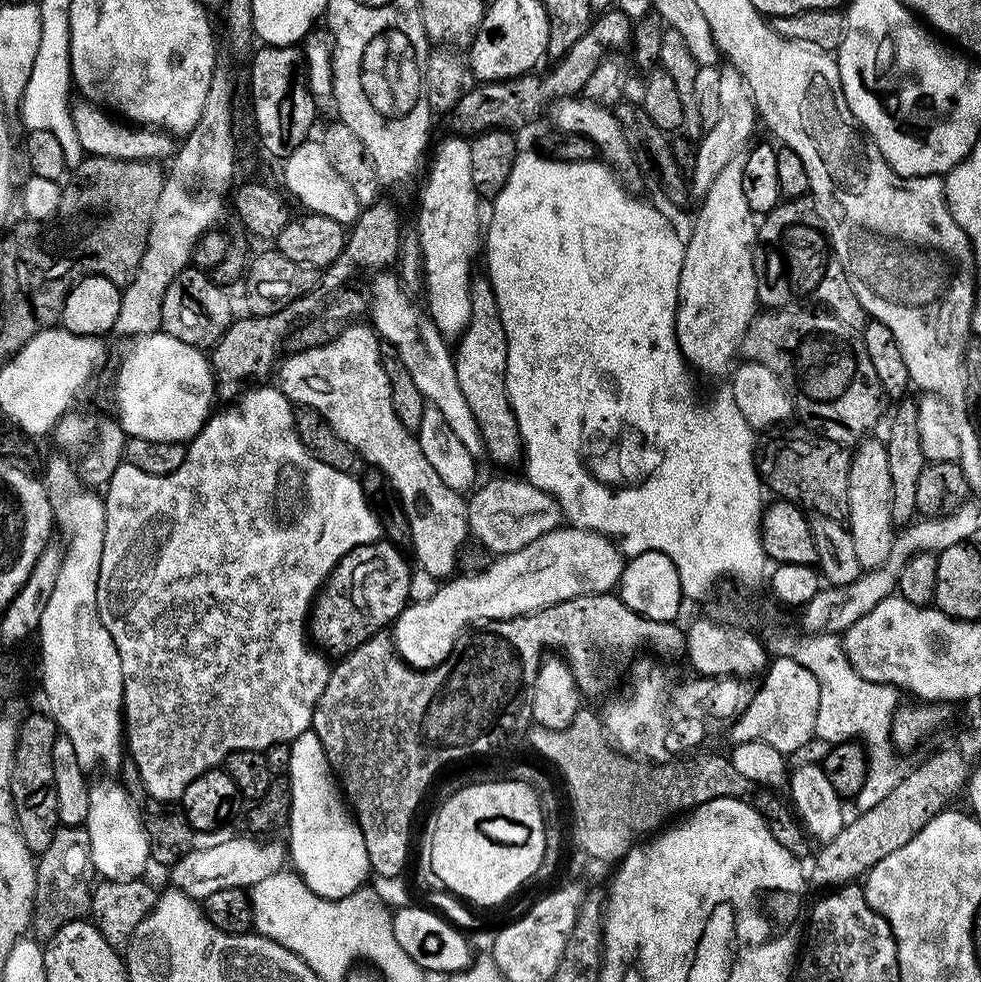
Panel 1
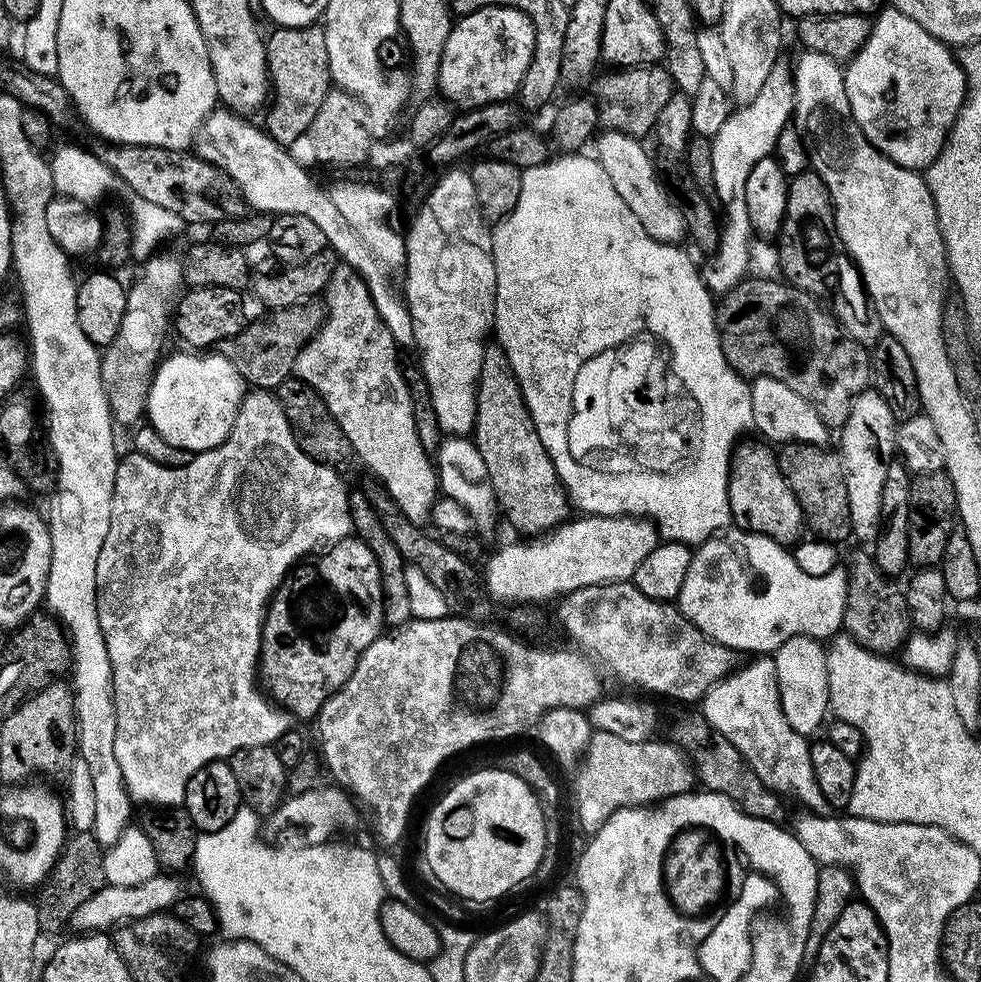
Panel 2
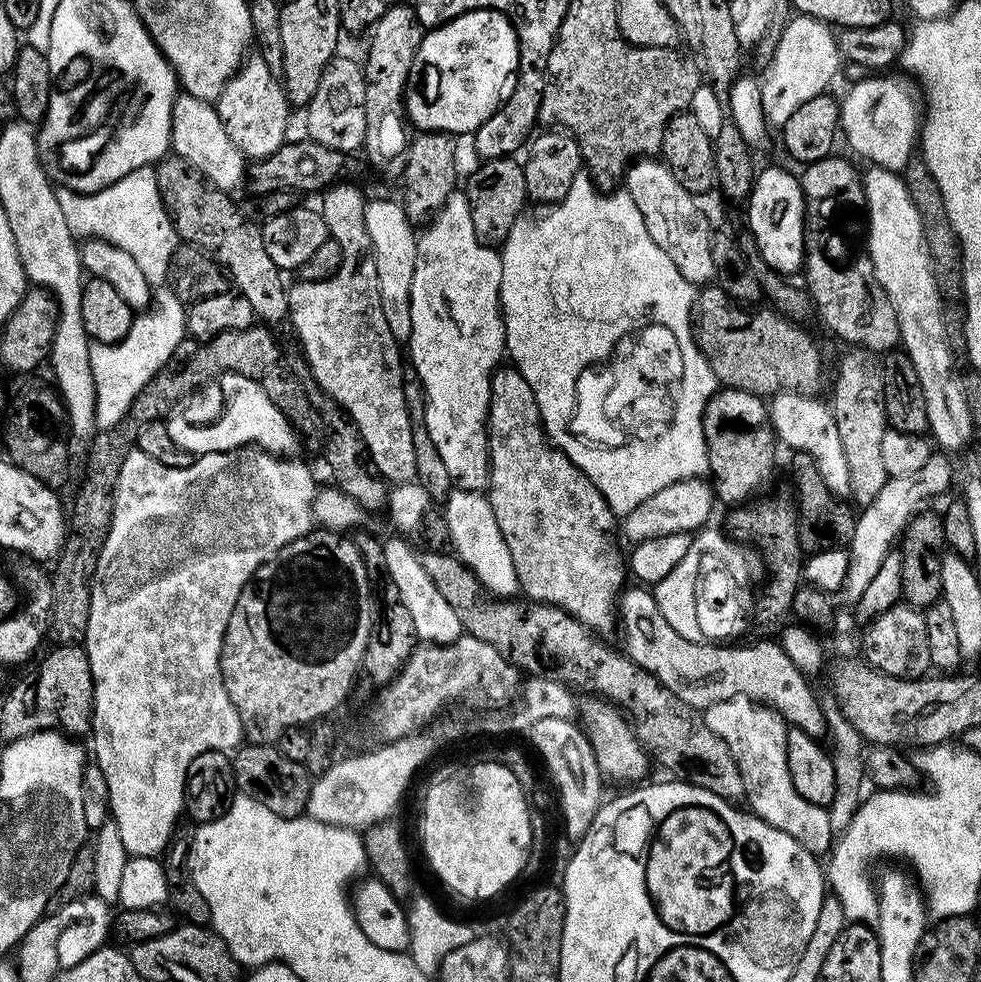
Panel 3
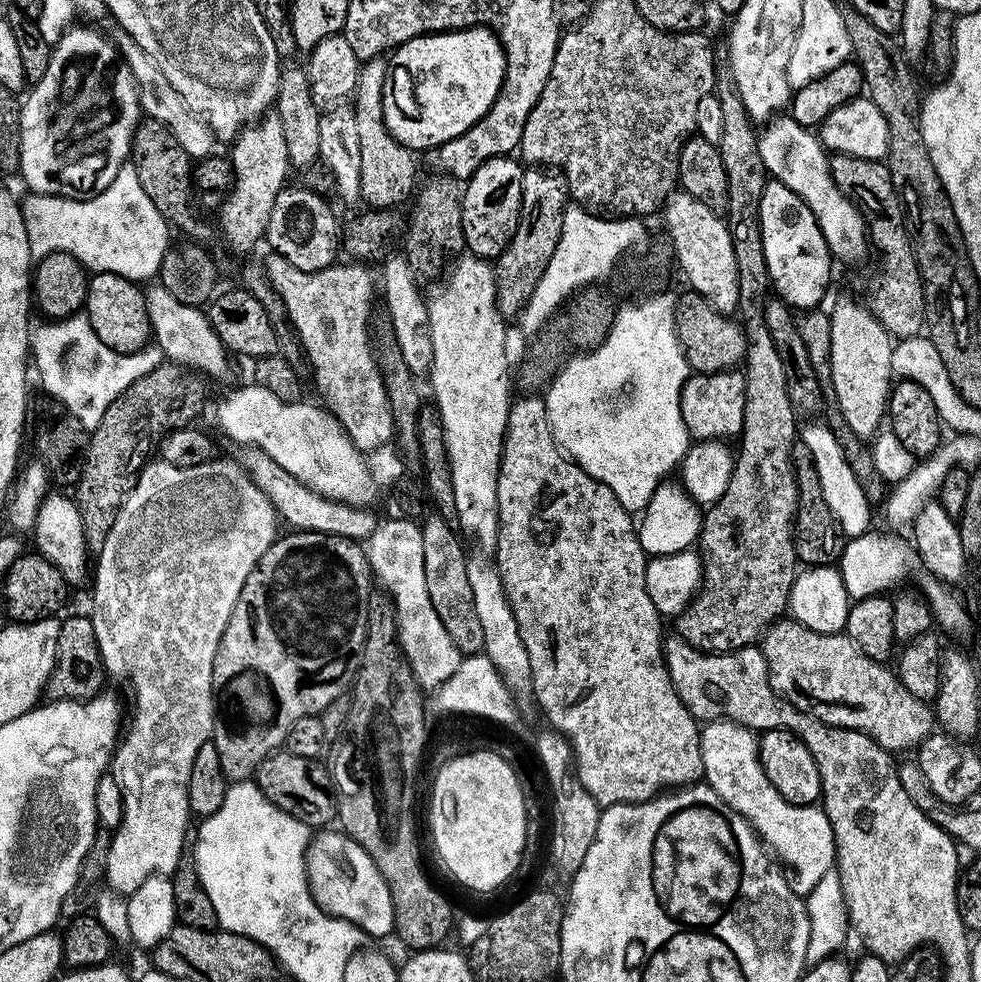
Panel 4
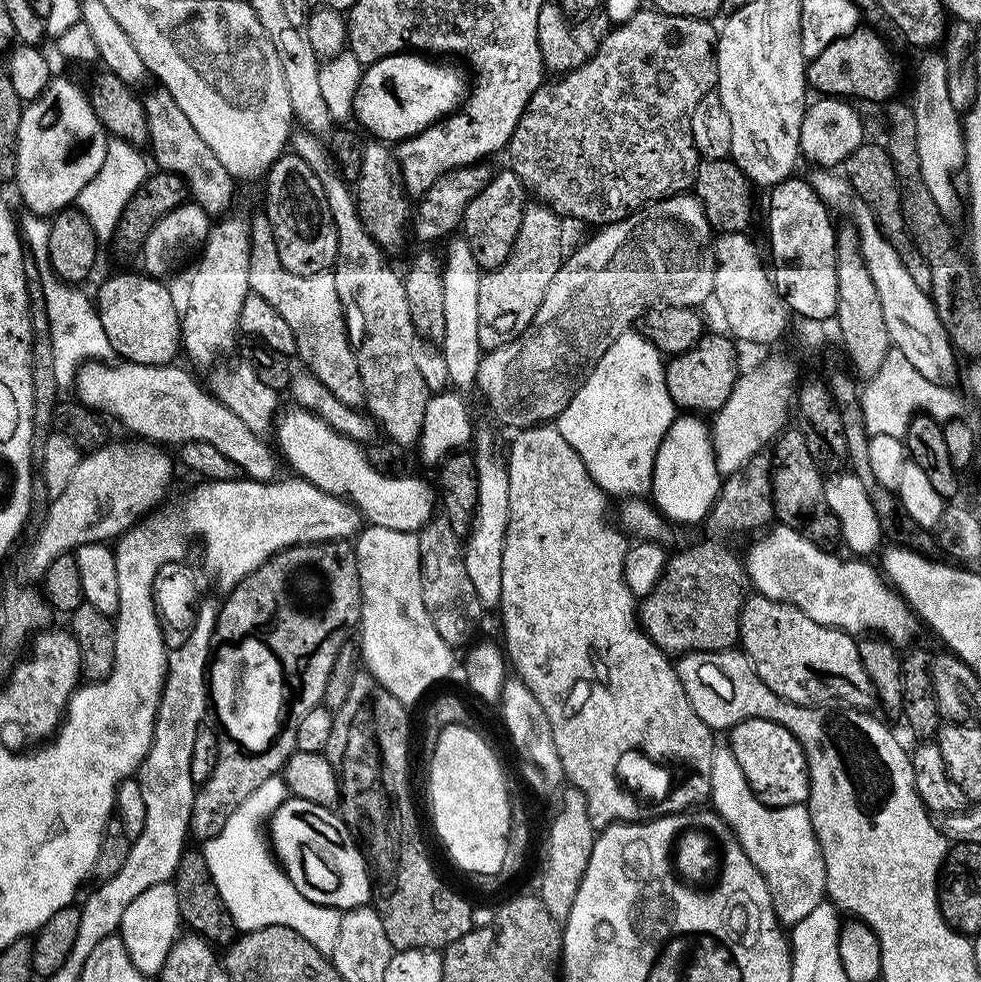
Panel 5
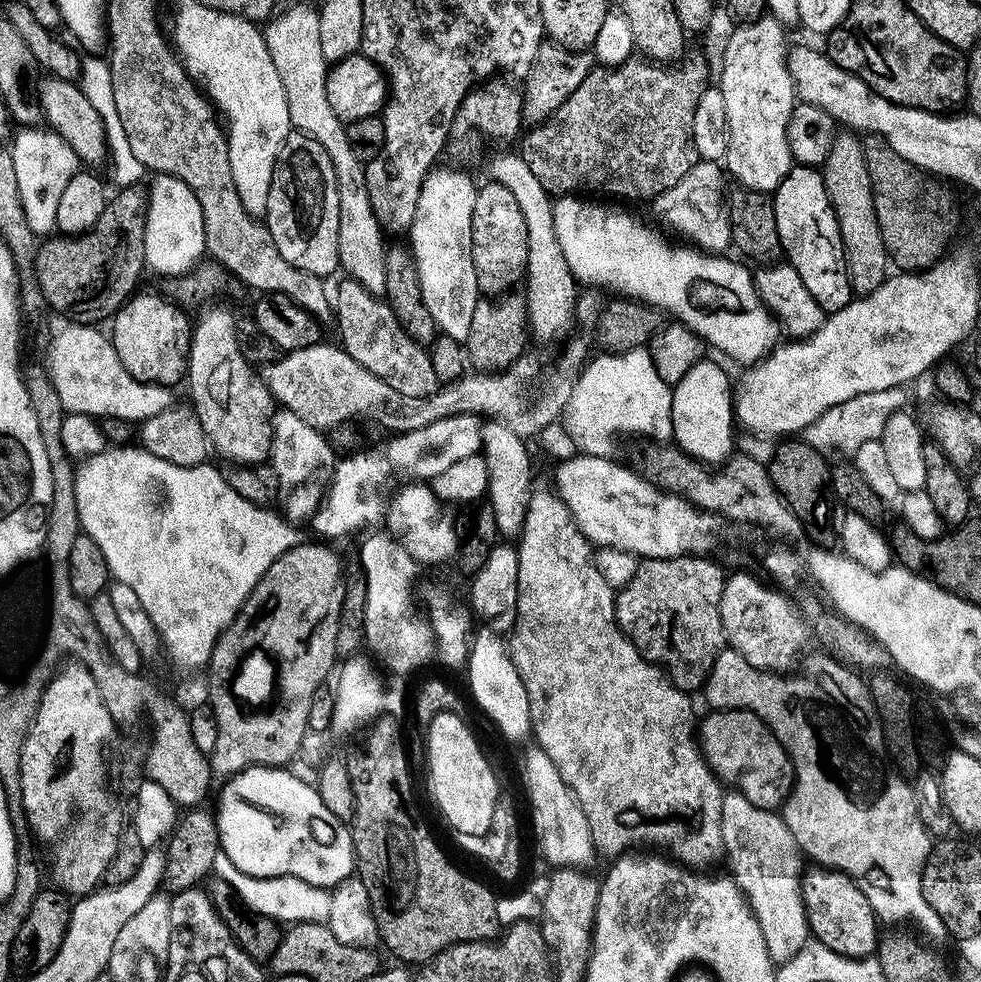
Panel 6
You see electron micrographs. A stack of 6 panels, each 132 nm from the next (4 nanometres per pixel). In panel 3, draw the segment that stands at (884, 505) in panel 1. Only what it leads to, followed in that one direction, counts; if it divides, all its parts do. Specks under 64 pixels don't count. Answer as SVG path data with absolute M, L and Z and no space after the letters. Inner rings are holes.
M848 350L840 360L840 369L836 372L836 397L830 400L832 417L838 426L838 438L842 438L842 450L846 454L846 467L850 470L850 496L860 506L874 502L878 490L886 486L890 479L886 466L882 463L882 434L887 430L888 419L884 413L884 373L882 364L873 353L867 350Z

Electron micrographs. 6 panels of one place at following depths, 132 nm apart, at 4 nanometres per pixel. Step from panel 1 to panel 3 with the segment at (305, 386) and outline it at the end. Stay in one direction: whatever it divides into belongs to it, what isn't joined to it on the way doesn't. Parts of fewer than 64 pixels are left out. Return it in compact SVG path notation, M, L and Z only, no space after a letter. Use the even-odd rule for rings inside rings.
M337 182L328 189L325 189L321 195L322 206L320 205L320 213L323 221L326 222L329 237L332 237L340 244L340 248L344 250L344 261L341 263L341 268L333 277L324 281L306 281L301 279L298 284L291 285L288 288L288 320L290 324L296 327L296 336L300 339L300 344L303 355L308 362L308 372L313 376L315 387L319 388L321 392L325 392L327 396L332 397L340 403L340 407L348 413L348 416L358 426L358 430L362 434L362 438L368 447L368 453L372 455L372 460L378 466L378 470L384 476L385 480L391 482L393 485L407 484L415 477L414 470L414 438L410 434L410 418L406 410L406 398L402 394L402 386L404 385L404 370L405 365L400 364L400 348L401 345L394 338L394 334L390 334L390 325L386 322L386 314L382 314L382 294L378 294L378 266L374 262L374 250L370 242L370 234L367 233L365 222L365 206L367 204L367 197L363 196L361 190L352 185L352 182Z

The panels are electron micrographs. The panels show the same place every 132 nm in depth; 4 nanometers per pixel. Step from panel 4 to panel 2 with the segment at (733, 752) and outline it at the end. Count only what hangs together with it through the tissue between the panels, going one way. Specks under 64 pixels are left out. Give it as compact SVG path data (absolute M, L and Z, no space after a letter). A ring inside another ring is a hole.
M764 654L759 658L753 659L756 660L753 664L748 664L743 668L743 666L737 667L735 671L731 674L724 677L723 680L718 681L716 684L712 685L709 688L708 693L704 695L704 699L702 701L702 715L705 722L712 727L712 731L717 732L718 734L722 734L725 736L732 745L742 754L742 758L746 763L754 769L754 771L758 774L758 778L762 778L762 782L767 784L769 788L775 790L777 793L785 794L784 792L789 792L790 795L793 796L794 799L797 800L798 803L801 804L801 809L804 810L824 810L828 808L828 803L826 802L826 798L822 798L822 790L818 790L818 781L814 778L814 766L810 766L810 744L807 739L803 736L799 736L796 731L790 726L788 722L786 722L786 718L782 714L780 710L780 695L778 694L778 690L776 689L776 662L775 659L771 655Z

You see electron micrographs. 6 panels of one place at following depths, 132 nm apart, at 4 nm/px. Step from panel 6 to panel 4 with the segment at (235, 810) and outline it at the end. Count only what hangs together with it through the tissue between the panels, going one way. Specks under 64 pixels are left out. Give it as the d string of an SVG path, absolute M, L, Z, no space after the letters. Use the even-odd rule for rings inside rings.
M320 830L308 841L308 852L304 856L306 862L306 874L308 875L308 888L312 891L312 897L316 899L319 908L329 912L332 916L340 916L348 920L361 930L366 930L369 937L392 936L396 927L394 918L394 902L390 898L390 890L370 854L362 850L358 842L354 842L351 836L345 836L343 831L328 832L332 830Z

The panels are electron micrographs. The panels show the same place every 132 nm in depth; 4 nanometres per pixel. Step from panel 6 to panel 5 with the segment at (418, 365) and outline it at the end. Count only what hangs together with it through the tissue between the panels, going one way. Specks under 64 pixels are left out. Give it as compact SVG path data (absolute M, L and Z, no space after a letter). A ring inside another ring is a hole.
M293 131L291 151L318 174L330 214L336 223L338 250L331 269L334 286L338 286L338 300L342 302L348 341L354 350L358 374L364 387L364 404L367 411L400 448L417 443L426 418L429 391L418 370L418 337L414 318L410 318L410 302L406 302L406 286L401 273L388 265L389 257L378 247L374 238L362 226L356 209L356 198L350 184L334 167L325 145L319 144L317 133Z

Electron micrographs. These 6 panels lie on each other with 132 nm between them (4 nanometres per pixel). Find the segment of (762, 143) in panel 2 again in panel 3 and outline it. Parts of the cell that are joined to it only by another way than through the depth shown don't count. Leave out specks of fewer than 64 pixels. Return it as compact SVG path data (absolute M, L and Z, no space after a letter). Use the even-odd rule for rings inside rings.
M796 14L793 17L781 30L776 49L772 52L772 61L760 80L762 110L769 125L783 126L786 118L790 118L790 114L794 114L802 102L825 95L827 88L824 87L835 78L836 71L842 65L838 36L829 25L812 16Z

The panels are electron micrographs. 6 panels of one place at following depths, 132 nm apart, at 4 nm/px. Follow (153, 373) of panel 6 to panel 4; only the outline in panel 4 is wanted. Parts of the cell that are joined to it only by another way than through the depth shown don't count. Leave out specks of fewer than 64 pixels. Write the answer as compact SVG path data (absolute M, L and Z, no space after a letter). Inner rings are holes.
M97 272L88 281L88 297L84 299L83 311L98 338L111 350L131 353L138 352L149 343L152 327L144 305L145 289L133 280L118 274Z

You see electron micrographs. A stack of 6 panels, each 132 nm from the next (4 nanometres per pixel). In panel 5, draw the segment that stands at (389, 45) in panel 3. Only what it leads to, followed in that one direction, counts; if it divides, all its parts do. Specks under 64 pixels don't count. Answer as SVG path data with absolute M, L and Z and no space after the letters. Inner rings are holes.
M369 139L363 145L361 154L361 174L354 184L356 209L370 238L374 238L376 245L384 249L385 253L393 254L403 246L404 239L410 236L410 197L400 183L400 169L396 165L393 149L387 143Z

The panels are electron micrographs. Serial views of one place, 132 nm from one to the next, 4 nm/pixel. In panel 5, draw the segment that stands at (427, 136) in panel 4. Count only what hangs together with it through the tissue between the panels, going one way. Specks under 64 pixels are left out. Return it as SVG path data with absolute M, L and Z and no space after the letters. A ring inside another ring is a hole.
M408 50L384 54L373 60L376 61L363 69L352 108L355 122L360 123L369 132L369 137L381 142L399 142L417 136L429 124L437 123L441 118L457 111L458 105L465 99L466 80L464 84L463 74L452 64L439 64L436 61L439 59L429 58L424 54L413 54Z

